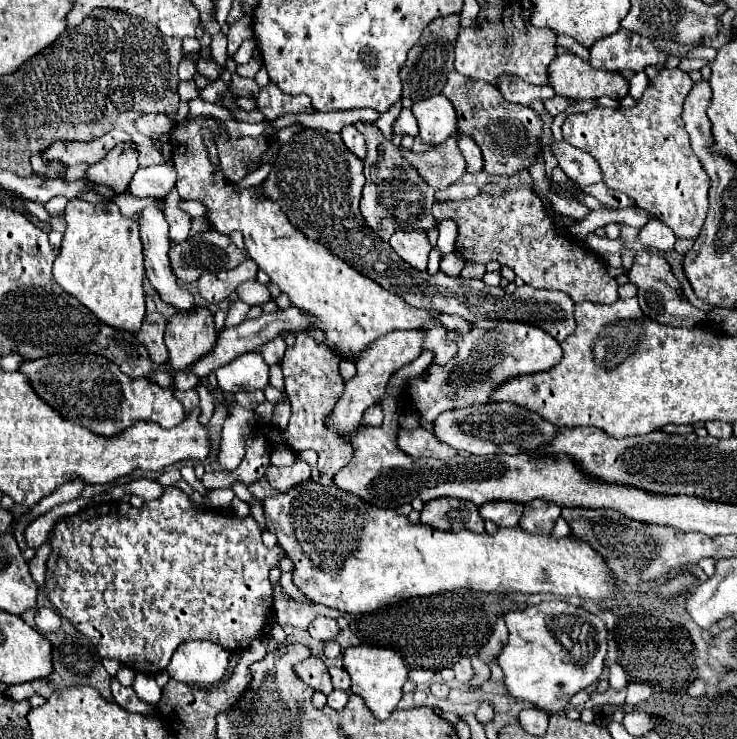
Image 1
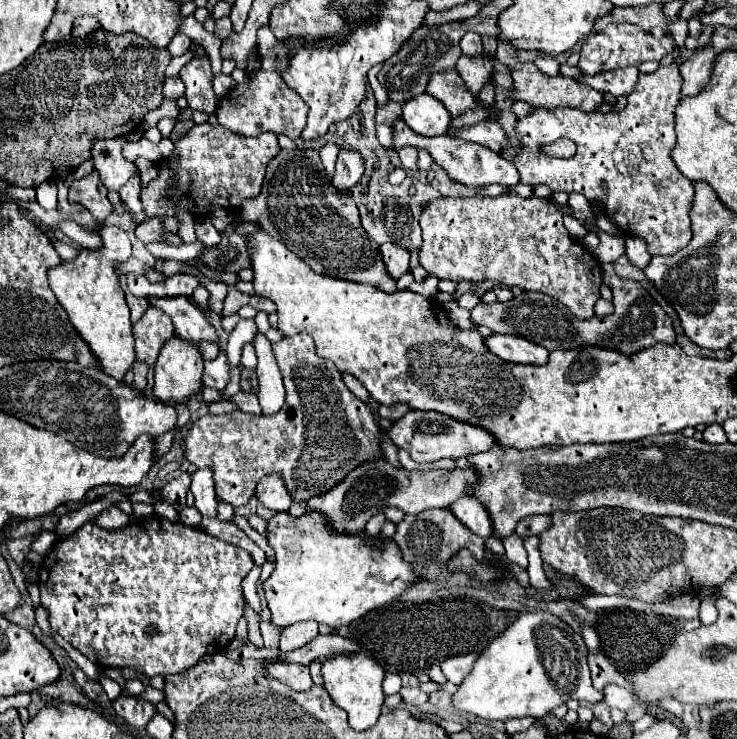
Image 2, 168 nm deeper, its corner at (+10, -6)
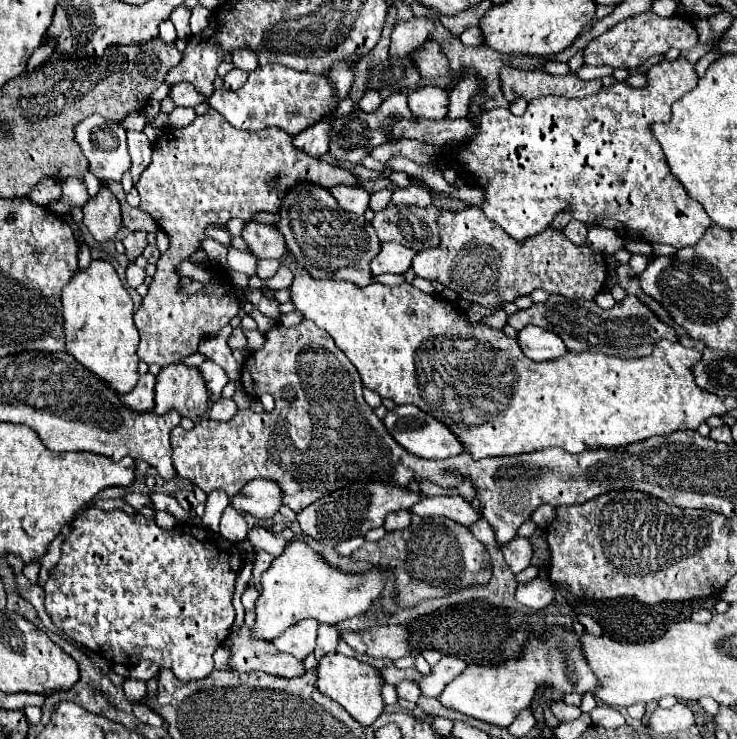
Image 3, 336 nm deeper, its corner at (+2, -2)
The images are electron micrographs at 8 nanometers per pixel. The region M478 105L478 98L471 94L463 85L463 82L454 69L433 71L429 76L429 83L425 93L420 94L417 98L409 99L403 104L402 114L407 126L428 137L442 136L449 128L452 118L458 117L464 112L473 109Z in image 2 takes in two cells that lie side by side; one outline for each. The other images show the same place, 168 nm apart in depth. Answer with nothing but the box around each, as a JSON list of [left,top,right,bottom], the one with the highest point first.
[[426,69,478,118],[400,93,452,136]]

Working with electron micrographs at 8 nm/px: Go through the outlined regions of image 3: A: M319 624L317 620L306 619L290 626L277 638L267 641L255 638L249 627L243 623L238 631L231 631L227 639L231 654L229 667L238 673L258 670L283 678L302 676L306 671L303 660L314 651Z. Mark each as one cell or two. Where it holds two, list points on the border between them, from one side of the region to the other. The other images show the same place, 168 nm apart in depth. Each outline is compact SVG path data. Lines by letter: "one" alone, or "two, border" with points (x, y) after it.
A: two, border (270, 642), (280, 651), (290, 653), (302, 661)

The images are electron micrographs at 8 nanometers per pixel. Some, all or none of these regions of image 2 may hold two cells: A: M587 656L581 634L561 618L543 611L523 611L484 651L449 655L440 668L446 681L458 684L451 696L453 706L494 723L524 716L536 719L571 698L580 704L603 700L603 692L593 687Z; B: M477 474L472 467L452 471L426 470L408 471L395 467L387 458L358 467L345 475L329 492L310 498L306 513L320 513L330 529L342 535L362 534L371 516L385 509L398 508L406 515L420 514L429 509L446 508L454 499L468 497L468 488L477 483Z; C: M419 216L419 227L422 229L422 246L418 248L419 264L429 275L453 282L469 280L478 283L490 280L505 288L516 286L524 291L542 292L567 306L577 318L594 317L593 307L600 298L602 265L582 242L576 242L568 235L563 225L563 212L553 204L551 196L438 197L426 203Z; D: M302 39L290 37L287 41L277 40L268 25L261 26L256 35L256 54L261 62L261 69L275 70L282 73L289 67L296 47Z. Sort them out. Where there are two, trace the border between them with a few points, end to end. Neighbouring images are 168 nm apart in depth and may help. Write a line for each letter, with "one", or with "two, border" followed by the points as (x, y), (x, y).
A: two, border (479, 652), (469, 671), (457, 683)
B: one
C: one
D: one

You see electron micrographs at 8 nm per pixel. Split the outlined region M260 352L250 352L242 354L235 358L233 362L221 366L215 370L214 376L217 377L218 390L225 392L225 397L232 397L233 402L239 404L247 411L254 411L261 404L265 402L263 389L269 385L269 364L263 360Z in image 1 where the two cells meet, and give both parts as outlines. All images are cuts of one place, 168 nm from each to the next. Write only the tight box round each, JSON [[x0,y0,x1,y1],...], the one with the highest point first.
[[214,352,269,397],[233,391,265,411]]

